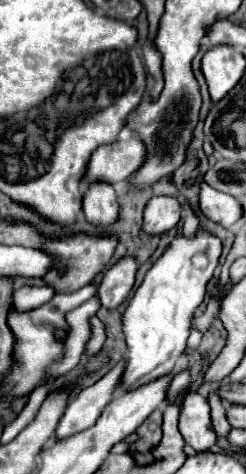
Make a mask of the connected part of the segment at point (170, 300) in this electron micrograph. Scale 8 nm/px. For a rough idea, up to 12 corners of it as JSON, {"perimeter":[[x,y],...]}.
{"perimeter":[[176,236],[124,312],[124,386],[174,370],[222,244]]}

